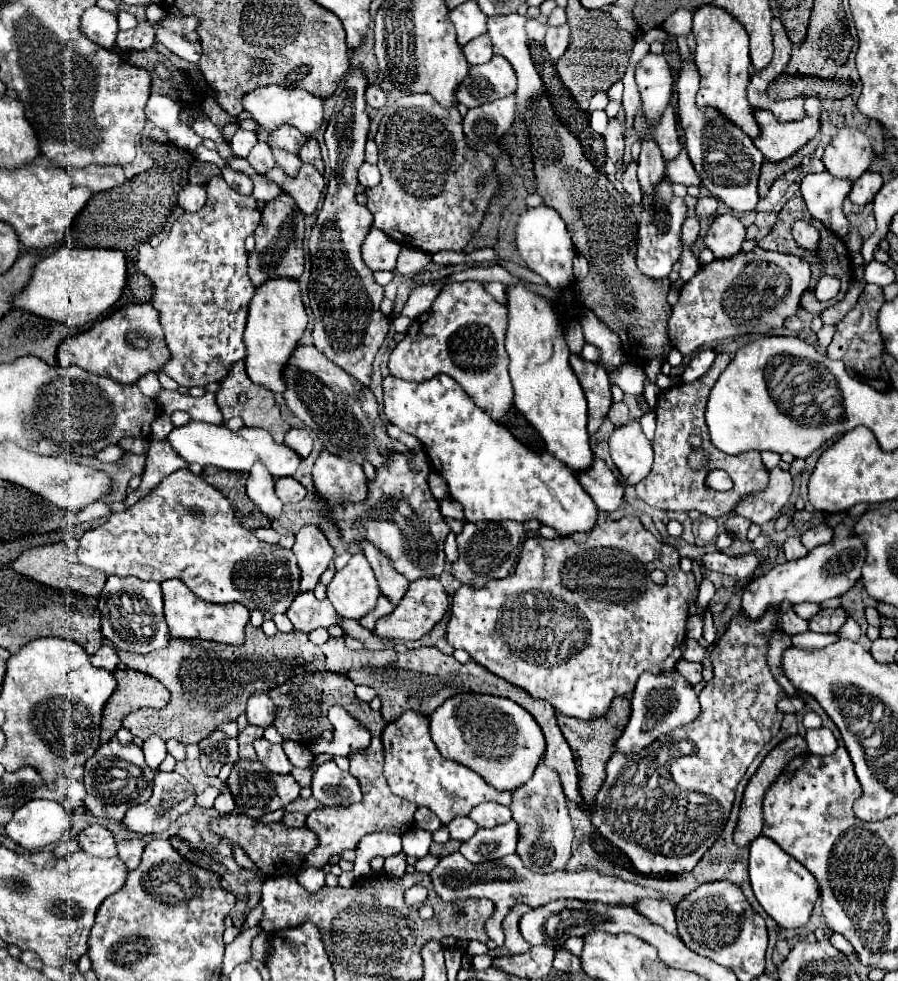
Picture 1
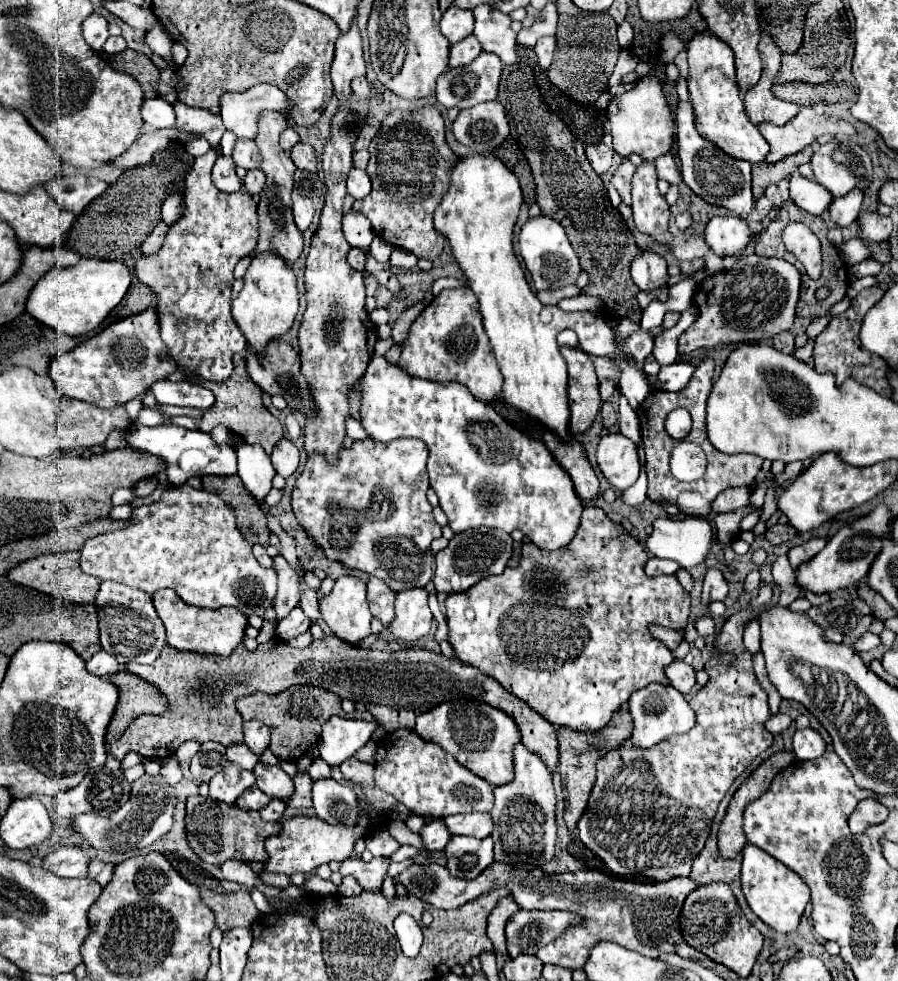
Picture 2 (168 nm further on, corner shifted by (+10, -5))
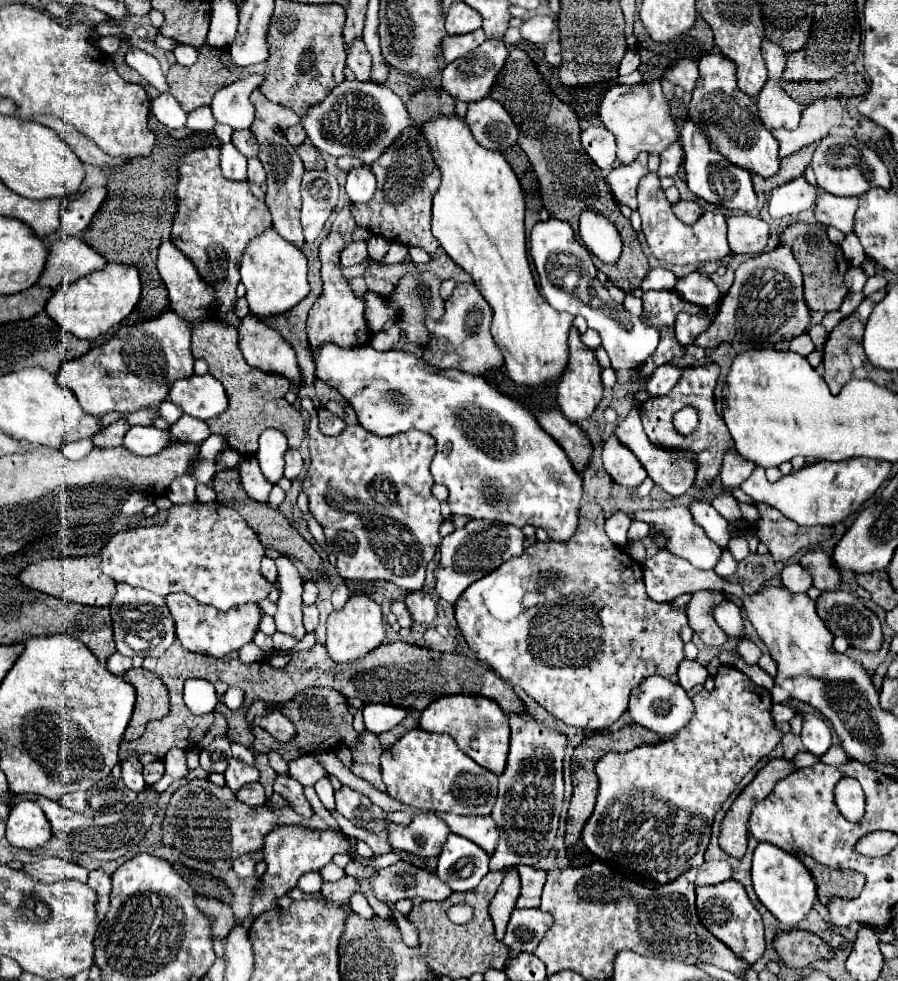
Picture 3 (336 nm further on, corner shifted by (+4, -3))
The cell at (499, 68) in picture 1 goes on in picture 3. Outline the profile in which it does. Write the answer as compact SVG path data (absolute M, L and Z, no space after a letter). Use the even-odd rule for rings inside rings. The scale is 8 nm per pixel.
M485 40L481 44L481 48L477 48L477 52L473 52L473 56L455 60L445 66L443 78L441 78L441 88L445 92L449 92L449 96L453 96L455 100L461 100L465 104L473 104L473 102L487 98L489 92L493 90L497 74L501 72L503 64L507 60L507 54L509 54L509 50L499 40Z

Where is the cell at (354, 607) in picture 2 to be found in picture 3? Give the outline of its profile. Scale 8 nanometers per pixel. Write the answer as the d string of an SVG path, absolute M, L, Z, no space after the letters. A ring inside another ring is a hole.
M351 594L341 610L333 610L327 618L327 652L335 662L353 662L373 648L377 648L385 638L385 624L381 606L367 598L365 594Z

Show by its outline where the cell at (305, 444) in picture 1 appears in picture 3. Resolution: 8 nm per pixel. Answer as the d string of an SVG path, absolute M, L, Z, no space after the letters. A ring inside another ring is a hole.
M289 448L285 454L285 476L289 480L295 480L295 478L299 478L301 470L303 470L303 458L301 458L299 450Z

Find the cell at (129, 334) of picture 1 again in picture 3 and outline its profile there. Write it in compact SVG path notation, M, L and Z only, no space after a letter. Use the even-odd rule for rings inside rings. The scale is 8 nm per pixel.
M165 310L161 316L121 328L111 340L91 348L77 360L67 360L57 380L69 388L87 414L103 416L107 412L135 412L149 404L159 404L169 392L169 384L193 376L191 324L177 312Z

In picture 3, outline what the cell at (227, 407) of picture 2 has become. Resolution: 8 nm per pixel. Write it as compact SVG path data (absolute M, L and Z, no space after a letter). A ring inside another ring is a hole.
M205 320L201 324L193 324L191 328L191 354L195 360L205 360L209 366L209 374L217 378L227 392L229 406L221 416L213 416L207 420L207 426L213 434L223 434L229 440L229 446L243 456L251 456L257 452L259 434L267 428L277 428L287 436L291 448L299 448L305 438L305 426L301 414L285 400L285 394L291 390L289 380L283 376L269 376L257 368L249 368L239 350L237 330L229 328L217 320Z

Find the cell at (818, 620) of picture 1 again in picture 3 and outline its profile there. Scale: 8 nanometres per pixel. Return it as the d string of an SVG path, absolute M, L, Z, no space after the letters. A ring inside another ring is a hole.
M849 592L821 594L817 598L817 614L835 636L845 636L851 646L879 650L881 624L877 616Z

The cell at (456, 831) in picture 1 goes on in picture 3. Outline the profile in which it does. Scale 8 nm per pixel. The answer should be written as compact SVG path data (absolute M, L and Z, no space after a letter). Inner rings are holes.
M419 814L409 826L389 826L389 844L395 850L403 850L421 858L439 856L447 836L449 826L433 814Z

